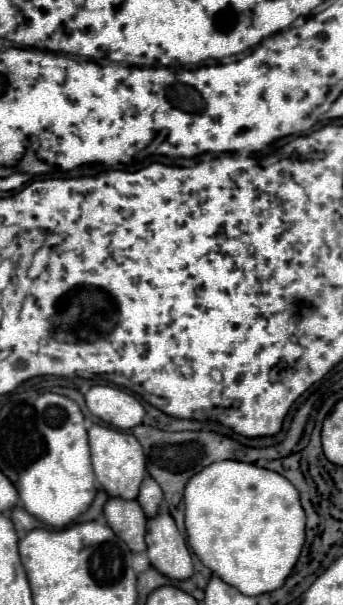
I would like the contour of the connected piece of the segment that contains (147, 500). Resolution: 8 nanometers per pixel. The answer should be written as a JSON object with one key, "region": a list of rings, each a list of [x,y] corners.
{"region":[[[146,476],[146,482],[142,482],[142,490],[138,494],[138,504],[142,506],[148,518],[154,518],[160,512],[162,502],[164,502],[162,488],[154,482],[154,478]]]}

